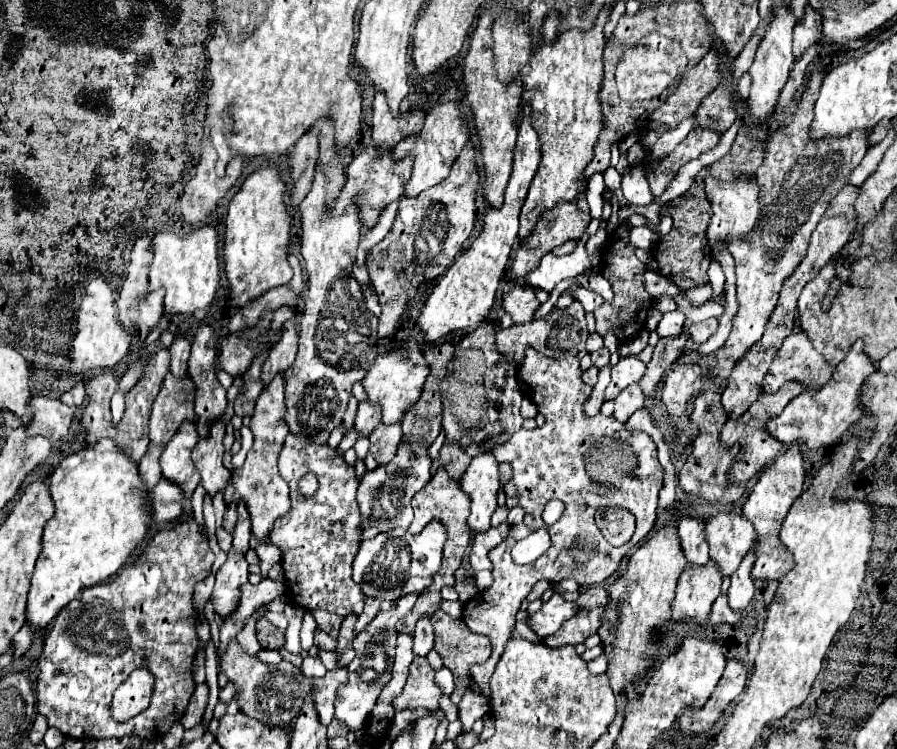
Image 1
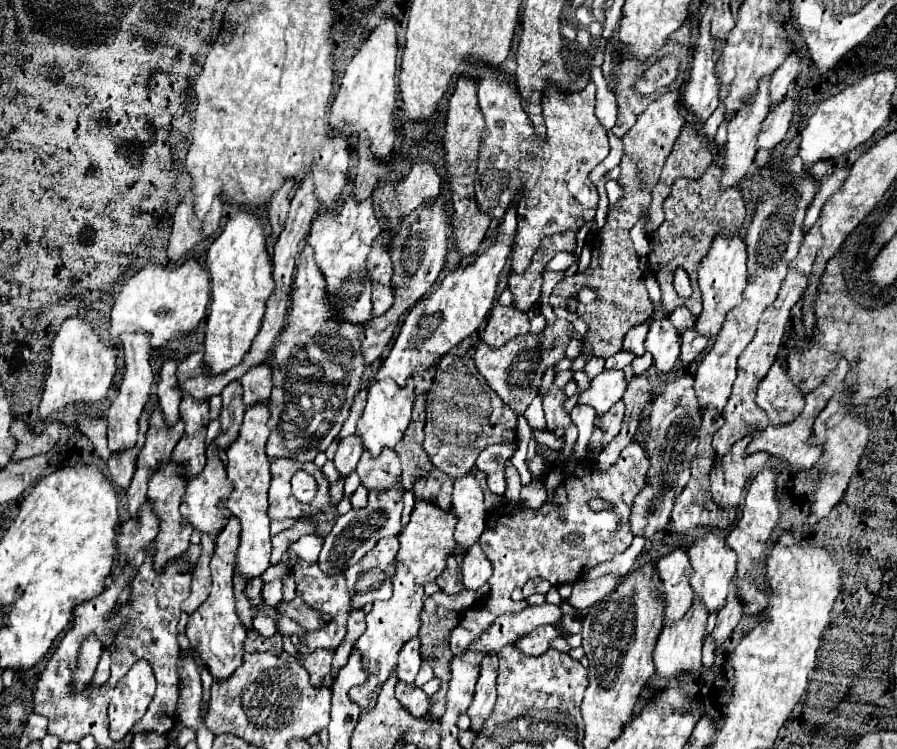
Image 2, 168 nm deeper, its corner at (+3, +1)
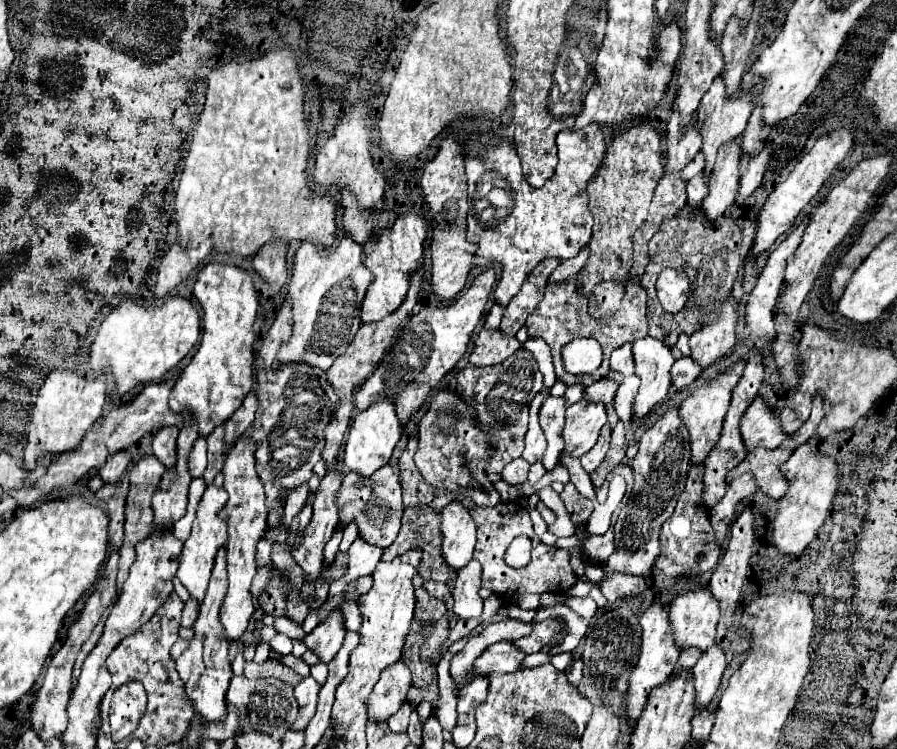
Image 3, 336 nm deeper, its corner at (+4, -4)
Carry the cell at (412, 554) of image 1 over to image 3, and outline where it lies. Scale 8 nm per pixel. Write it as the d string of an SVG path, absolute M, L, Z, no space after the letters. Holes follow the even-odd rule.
M337 607L329 613L323 625L317 625L309 635L305 635L303 643L319 657L321 663L329 663L343 645L343 637L345 637L345 629Z

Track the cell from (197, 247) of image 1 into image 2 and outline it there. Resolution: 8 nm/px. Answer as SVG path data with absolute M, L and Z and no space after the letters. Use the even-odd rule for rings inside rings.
M196 258L186 262L156 264L148 262L120 290L110 312L110 334L118 338L122 332L150 332L152 348L164 348L176 334L190 332L204 318L210 302L210 278Z

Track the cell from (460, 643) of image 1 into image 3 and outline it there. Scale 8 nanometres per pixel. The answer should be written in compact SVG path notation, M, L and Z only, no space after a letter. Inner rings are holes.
M423 587L415 589L415 615L411 629L405 637L401 661L405 661L413 673L413 687L427 687L433 679L433 663L441 655L441 647L449 637L449 611L443 601L431 597Z

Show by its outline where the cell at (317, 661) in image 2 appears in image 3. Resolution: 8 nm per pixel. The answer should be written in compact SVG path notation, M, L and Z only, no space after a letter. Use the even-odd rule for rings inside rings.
M309 675L305 679L301 679L301 683L297 685L297 689L293 689L295 701L299 705L299 717L291 723L291 731L305 731L305 727L309 725L313 713L315 713L315 705L317 705L317 693L319 693L319 683Z

